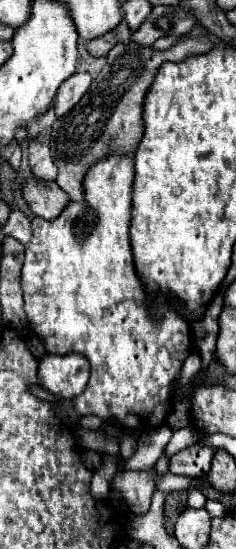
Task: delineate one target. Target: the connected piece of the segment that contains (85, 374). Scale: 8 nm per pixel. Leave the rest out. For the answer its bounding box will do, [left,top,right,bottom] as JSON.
[38,353,90,399]

